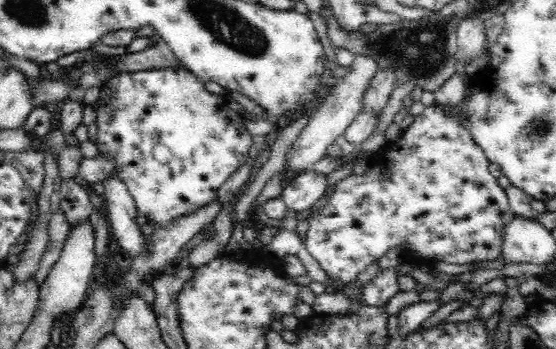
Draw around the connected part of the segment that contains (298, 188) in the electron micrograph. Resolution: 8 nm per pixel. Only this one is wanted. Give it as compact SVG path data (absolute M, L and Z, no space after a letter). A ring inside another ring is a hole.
M315 170L302 171L290 182L284 183L281 196L288 210L299 213L311 209L315 202L325 196L328 187L326 174Z

